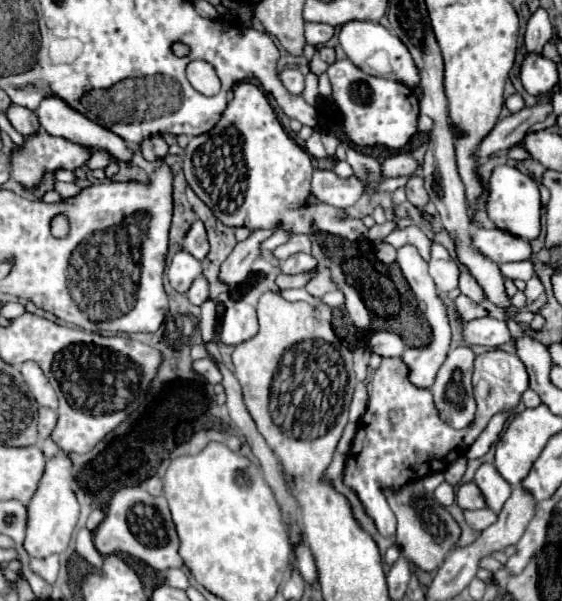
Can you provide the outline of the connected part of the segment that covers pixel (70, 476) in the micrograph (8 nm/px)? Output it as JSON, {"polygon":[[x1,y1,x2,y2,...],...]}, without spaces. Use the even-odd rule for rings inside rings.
{"polygon":[[58,452,56,456,48,458,46,462,46,472,40,480,40,486,34,494,34,498,28,502,30,510,30,526,26,528,26,552,34,558,46,558,50,554,60,554,66,550,70,536,76,528,78,514,80,514,80,504,76,500,76,476,74,476,74,464,68,456,68,452]]}

